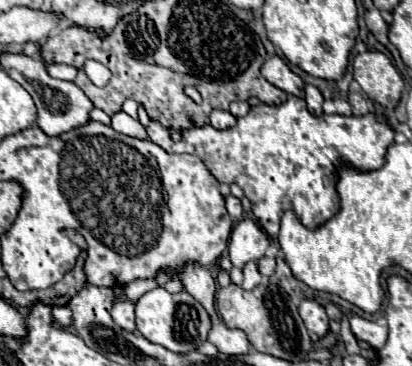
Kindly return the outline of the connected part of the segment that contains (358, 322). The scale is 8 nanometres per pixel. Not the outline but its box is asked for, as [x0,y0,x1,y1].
[349,316,385,350]

